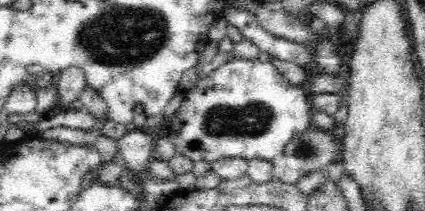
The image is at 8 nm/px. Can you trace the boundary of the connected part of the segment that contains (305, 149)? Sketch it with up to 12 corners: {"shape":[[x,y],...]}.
{"shape":[[310,128],[272,160],[274,178],[298,184],[342,160],[334,136]]}

